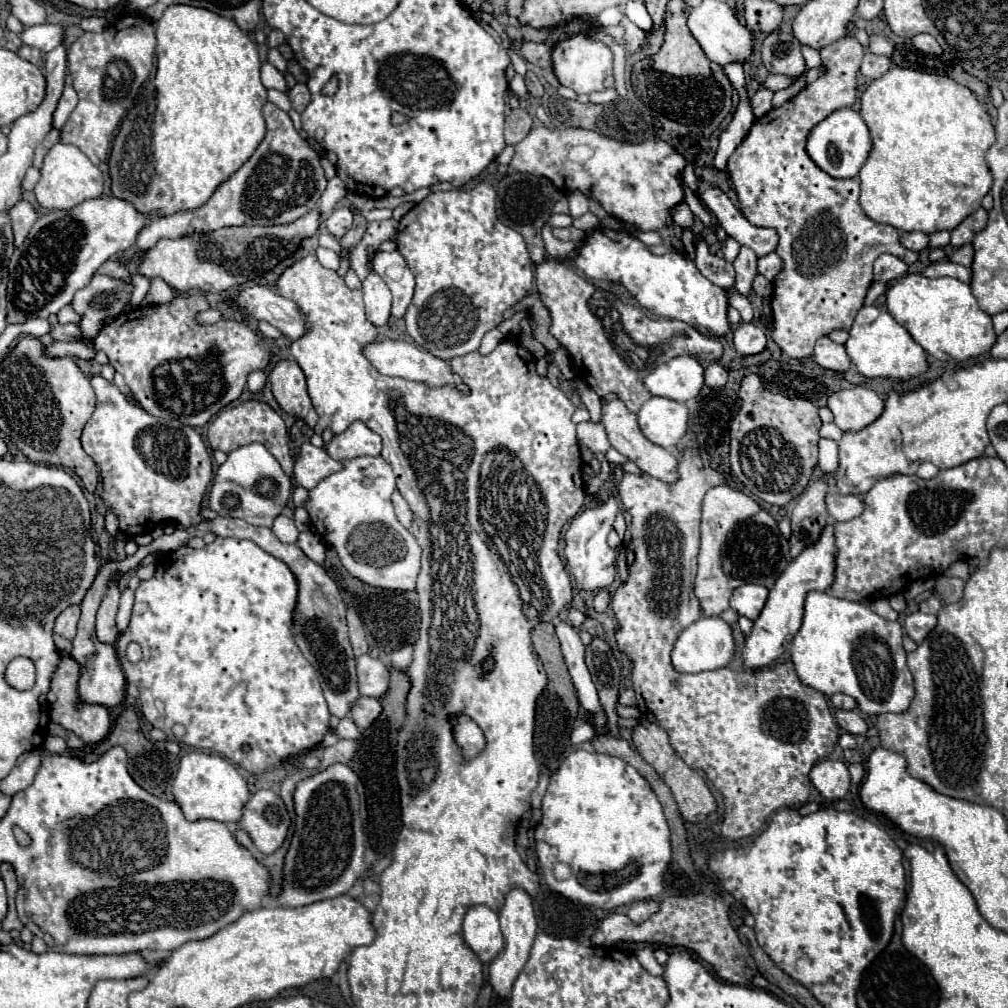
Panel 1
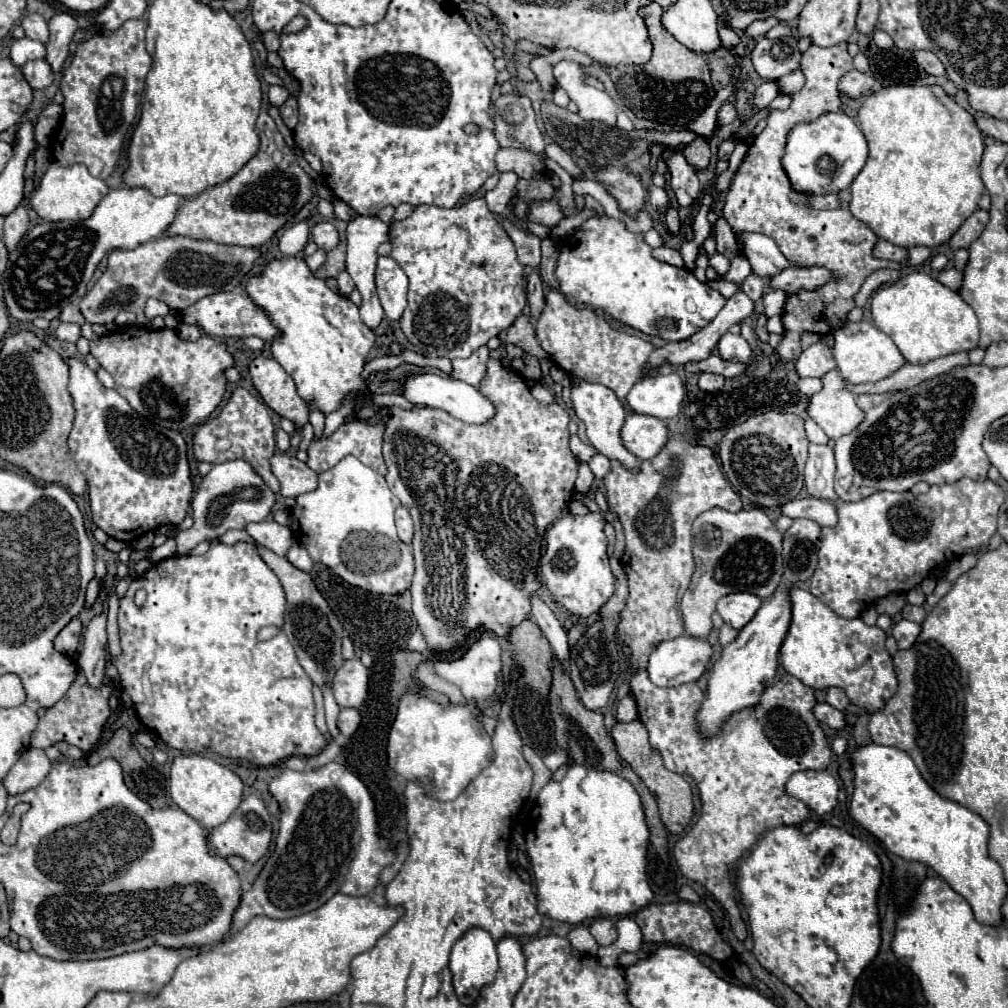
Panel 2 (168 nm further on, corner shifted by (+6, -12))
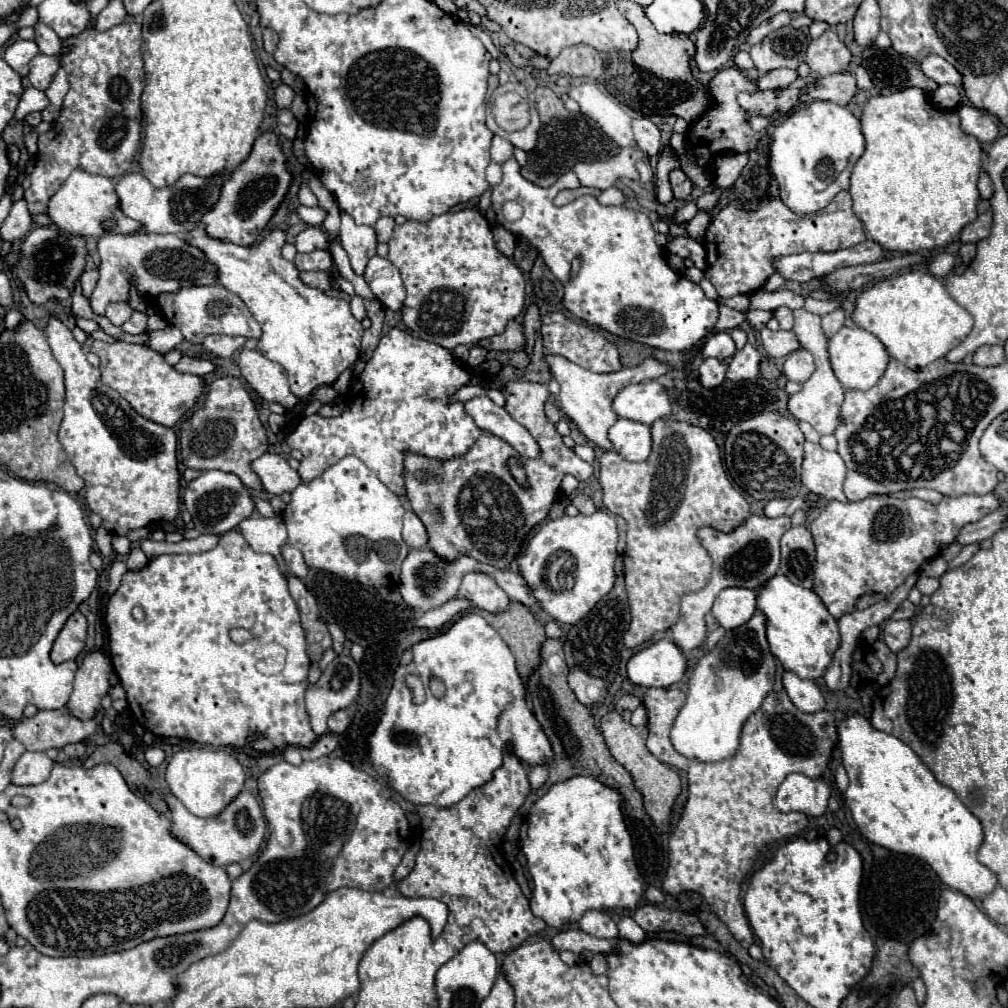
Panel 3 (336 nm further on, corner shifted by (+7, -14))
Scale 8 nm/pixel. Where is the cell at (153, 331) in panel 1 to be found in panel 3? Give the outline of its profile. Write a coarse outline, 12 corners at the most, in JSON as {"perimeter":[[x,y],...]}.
{"perimeter":[[94,341],[102,381],[174,427],[204,379],[148,345]]}

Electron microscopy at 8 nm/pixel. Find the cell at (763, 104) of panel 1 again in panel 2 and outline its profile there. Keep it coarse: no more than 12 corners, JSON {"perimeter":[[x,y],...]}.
{"perimeter":[[763,81],[755,89],[755,105],[765,109],[777,95],[777,81]]}

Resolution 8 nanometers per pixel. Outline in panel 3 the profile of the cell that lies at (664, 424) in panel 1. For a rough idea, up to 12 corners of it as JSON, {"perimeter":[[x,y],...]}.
{"perimeter":[[618,419],[608,437],[628,461],[646,461],[650,427]]}

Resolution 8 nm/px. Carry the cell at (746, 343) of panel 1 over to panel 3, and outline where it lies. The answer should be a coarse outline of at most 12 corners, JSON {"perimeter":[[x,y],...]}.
{"perimeter":[[728,331],[706,339],[702,357],[730,359],[736,353]]}

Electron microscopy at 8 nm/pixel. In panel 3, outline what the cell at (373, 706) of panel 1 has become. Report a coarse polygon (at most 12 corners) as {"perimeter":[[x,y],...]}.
{"perimeter":[[336,711],[328,719],[332,733],[344,733],[350,725],[346,711]]}

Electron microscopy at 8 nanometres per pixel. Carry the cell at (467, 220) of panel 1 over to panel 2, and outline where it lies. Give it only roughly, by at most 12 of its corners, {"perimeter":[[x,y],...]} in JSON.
{"perimeter":[[483,199],[391,225],[401,329],[465,359],[527,305]]}

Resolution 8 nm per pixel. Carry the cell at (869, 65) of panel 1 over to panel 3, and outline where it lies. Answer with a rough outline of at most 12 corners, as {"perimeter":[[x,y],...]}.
{"perimeter":[[850,73],[818,79],[800,101],[848,105],[856,95]]}

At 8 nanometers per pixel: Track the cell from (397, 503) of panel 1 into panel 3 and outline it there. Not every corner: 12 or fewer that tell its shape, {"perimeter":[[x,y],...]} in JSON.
{"perimeter":[[412,509],[404,513],[402,537],[410,549],[426,547],[428,535]]}

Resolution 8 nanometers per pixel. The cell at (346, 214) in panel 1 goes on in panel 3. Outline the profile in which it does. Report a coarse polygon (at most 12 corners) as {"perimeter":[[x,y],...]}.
{"perimeter":[[308,227],[296,237],[298,253],[328,251],[322,227]]}

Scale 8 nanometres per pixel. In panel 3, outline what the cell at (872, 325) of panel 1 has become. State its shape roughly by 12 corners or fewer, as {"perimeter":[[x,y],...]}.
{"perimeter":[[842,327],[828,343],[846,389],[866,391],[890,355],[862,327]]}

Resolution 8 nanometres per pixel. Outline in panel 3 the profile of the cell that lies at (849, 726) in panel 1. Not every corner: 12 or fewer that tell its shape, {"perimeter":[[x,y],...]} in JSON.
{"perimeter":[[792,671],[782,677],[784,689],[800,711],[818,713],[826,699],[814,681]]}

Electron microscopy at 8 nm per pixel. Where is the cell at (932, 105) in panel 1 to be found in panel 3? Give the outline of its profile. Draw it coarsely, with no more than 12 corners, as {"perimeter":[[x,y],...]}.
{"perimeter":[[918,87],[872,97],[854,213],[884,249],[976,219],[982,147]]}

